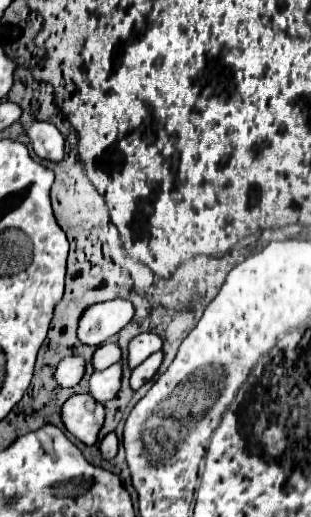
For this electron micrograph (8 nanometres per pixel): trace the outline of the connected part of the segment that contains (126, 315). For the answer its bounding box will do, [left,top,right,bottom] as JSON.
[77,299,133,345]

